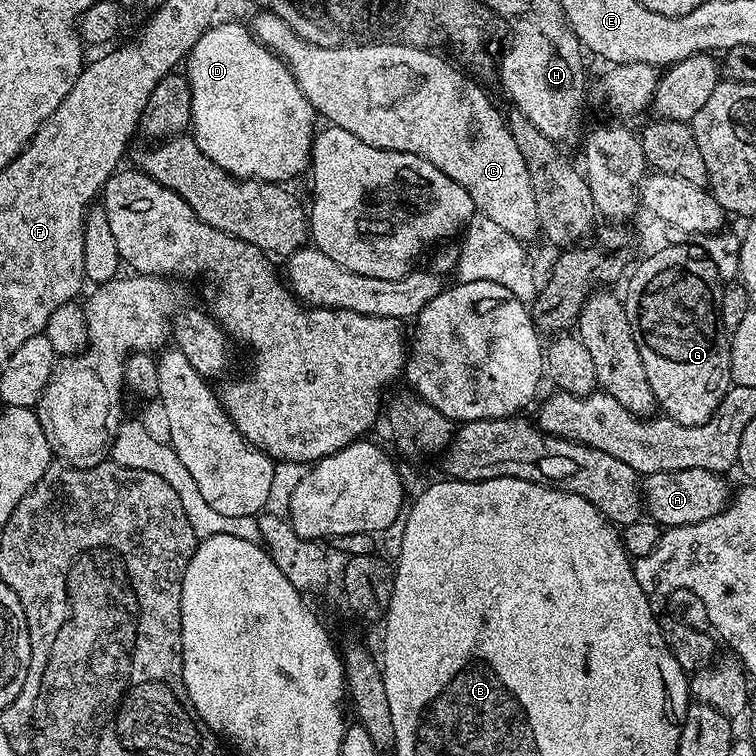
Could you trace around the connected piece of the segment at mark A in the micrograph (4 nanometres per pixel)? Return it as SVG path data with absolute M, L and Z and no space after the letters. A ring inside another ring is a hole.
M674 470L650 474L642 484L647 515L664 530L706 522L706 518L714 518L714 514L728 506L730 491L724 480L727 479L721 473L710 470Z

